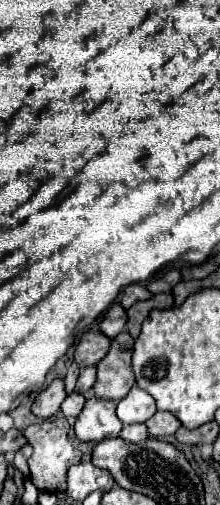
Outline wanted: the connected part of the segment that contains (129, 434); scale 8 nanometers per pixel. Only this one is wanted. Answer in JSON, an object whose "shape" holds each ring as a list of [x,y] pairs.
{"shape":[[[129,424],[129,426],[123,426],[121,430],[121,438],[127,440],[127,442],[143,442],[147,438],[147,426],[145,424]]]}

